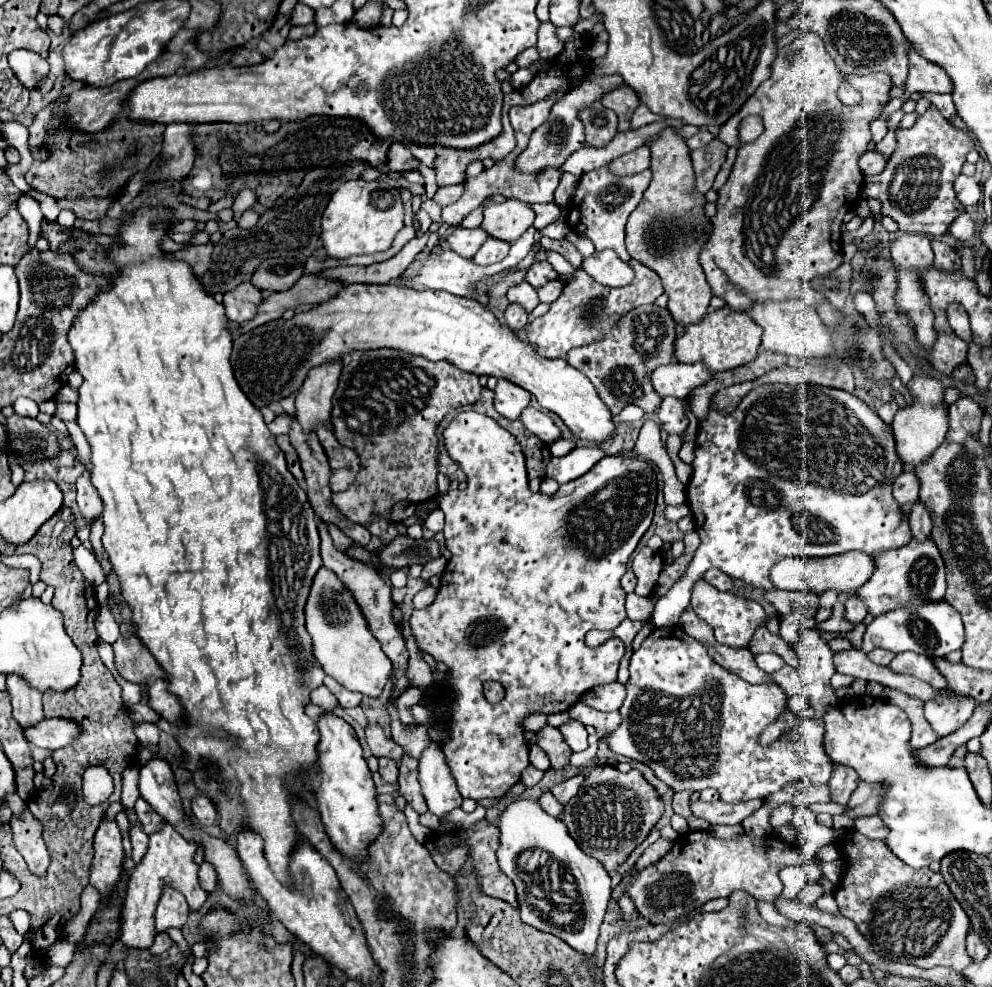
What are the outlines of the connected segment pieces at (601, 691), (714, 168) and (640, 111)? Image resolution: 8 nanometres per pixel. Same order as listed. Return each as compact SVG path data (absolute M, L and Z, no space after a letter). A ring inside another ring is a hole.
M620 682L602 684L592 688L582 696L582 702L590 708L596 708L600 712L616 712L622 706L622 700L626 696L626 688Z
M714 138L706 148L692 150L692 166L696 172L696 190L698 192L706 194L712 188L714 178L726 160L726 150L728 150L728 146L722 144L718 138Z
M640 104L632 116L632 128L640 128L644 124L650 124L650 122L656 122L656 120L666 120L666 116L660 116L660 114L654 114L648 110L646 104Z

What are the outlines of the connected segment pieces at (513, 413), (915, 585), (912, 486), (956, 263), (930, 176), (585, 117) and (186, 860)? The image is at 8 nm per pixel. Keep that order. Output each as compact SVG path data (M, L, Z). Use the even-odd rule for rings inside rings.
M498 380L494 388L494 408L510 418L518 420L520 412L530 404L530 394L524 388L518 388L516 384L510 384L510 380Z
M932 538L926 540L910 540L910 544L890 550L890 552L876 552L874 554L874 576L858 590L864 598L872 616L878 616L886 610L900 606L906 600L942 600L946 594L946 580L944 580L944 560L934 544Z
M902 472L892 484L892 496L900 506L918 500L918 490L920 490L920 482L914 472Z
M932 240L932 250L936 254L934 264L938 270L942 270L942 272L962 270L962 258L958 256L958 252L952 246L948 246L942 240Z
M932 104L916 120L916 124L912 128L896 130L896 142L898 142L896 150L892 152L884 172L878 176L864 178L862 196L864 198L878 198L882 202L882 214L896 220L896 224L900 226L902 232L916 232L916 234L926 234L926 236L946 234L952 220L964 212L964 206L956 200L956 194L954 194L954 180L960 176L960 168L966 162L966 154L970 150L974 150L972 136L966 130L954 126L950 120L946 120L938 112L938 108Z
M594 102L590 108L580 112L580 120L586 128L586 144L602 148L610 144L616 134L616 114L604 108L600 102Z
M162 822L158 832L150 834L148 850L144 858L128 872L128 884L126 884L126 894L122 900L120 908L120 930L118 930L118 942L126 948L138 948L138 950L148 950L154 942L156 928L154 928L154 912L156 904L160 898L160 888L170 884L178 892L186 896L186 901L190 910L200 910L202 904L206 902L208 894L204 894L200 882L198 882L198 864L194 862L196 846L192 840L186 840L170 822Z

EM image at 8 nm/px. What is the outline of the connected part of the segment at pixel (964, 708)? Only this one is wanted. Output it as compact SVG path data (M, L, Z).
M944 688L954 696L954 700L928 700L924 704L924 712L932 728L938 732L938 736L946 736L960 728L974 712L976 700L970 700L970 696L954 694L954 690Z

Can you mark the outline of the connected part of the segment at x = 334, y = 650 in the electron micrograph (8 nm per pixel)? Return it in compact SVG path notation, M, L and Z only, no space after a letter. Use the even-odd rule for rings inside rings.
M322 566L312 580L304 614L306 614L306 628L312 638L314 658L322 666L322 670L330 674L336 682L346 686L348 690L372 698L380 696L392 662L382 652L378 640L374 640L374 634L370 634L370 626L366 624L366 618L362 616L362 610L358 608L358 602L354 600L352 592L334 576L334 572L326 570L326 566Z

